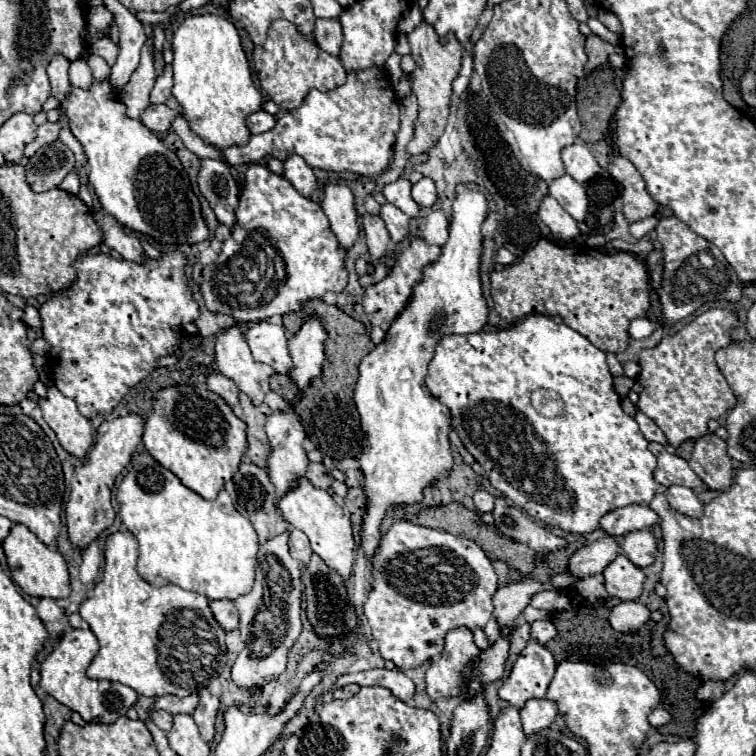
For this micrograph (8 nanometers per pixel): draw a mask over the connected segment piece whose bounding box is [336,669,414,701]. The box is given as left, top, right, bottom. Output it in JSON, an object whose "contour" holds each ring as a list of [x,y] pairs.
{"contour":[[[372,669],[372,671],[364,671],[364,673],[348,673],[348,675],[340,677],[336,687],[342,687],[346,683],[356,683],[360,687],[380,685],[380,687],[390,689],[392,695],[396,695],[402,701],[408,701],[414,695],[414,683],[398,669]]]}

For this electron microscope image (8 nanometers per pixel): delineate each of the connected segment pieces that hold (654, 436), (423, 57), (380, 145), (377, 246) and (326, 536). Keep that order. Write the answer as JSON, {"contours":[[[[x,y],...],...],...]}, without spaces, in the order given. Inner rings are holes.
{"contours":[[[[636,413],[634,415],[634,419],[636,419],[636,423],[640,425],[640,431],[644,433],[644,437],[648,439],[648,441],[656,441],[656,443],[662,443],[662,445],[666,445],[666,437],[664,437],[664,433],[660,431],[660,427],[650,419],[650,417],[646,417],[644,413]]],[[[422,21],[410,35],[410,49],[412,49],[412,57],[416,61],[416,71],[414,71],[414,93],[418,97],[418,121],[416,121],[416,131],[414,131],[414,139],[408,143],[406,151],[410,155],[422,155],[426,153],[430,147],[436,145],[438,137],[444,131],[446,125],[446,117],[450,111],[450,95],[452,95],[452,81],[456,79],[456,75],[460,73],[460,59],[462,59],[462,45],[460,41],[448,33],[446,41],[442,43],[438,33],[434,31],[434,27],[426,21]]],[[[364,69],[364,73],[348,73],[348,79],[340,89],[326,91],[326,93],[312,89],[298,109],[278,117],[276,127],[272,131],[252,135],[246,145],[232,145],[218,151],[222,159],[234,167],[260,163],[264,157],[276,157],[284,161],[288,155],[296,153],[304,157],[304,161],[310,167],[318,167],[324,171],[352,171],[364,177],[376,177],[390,163],[392,145],[396,141],[396,131],[400,127],[398,117],[400,117],[400,99],[394,93],[390,81],[386,79],[386,73],[382,69]]],[[[372,213],[362,215],[362,225],[364,225],[364,233],[366,233],[368,251],[370,251],[372,259],[378,261],[386,253],[386,245],[390,243],[388,229],[386,229],[382,217],[380,215],[372,215]]],[[[300,477],[296,481],[296,485],[292,489],[288,489],[286,495],[278,501],[278,509],[282,511],[284,519],[292,527],[298,527],[300,531],[306,533],[314,553],[318,553],[328,565],[332,565],[332,569],[336,569],[344,579],[350,577],[352,563],[354,563],[354,547],[356,547],[354,537],[352,537],[350,517],[332,499],[332,495],[328,491],[318,489],[306,477]]]]}

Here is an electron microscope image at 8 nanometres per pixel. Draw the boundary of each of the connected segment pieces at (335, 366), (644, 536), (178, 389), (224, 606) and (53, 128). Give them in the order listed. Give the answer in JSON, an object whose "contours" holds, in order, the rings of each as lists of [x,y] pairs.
{"contours":[[[[310,301],[306,305],[306,309],[300,313],[284,315],[284,329],[290,335],[296,335],[310,317],[316,317],[316,315],[320,317],[320,321],[328,333],[328,339],[324,341],[326,361],[324,361],[322,375],[312,379],[306,393],[296,387],[296,383],[292,381],[292,377],[288,373],[274,373],[270,377],[270,387],[286,403],[290,403],[294,407],[296,415],[300,417],[304,429],[306,429],[308,439],[316,445],[316,449],[320,449],[324,455],[328,455],[332,459],[358,457],[362,453],[364,435],[360,429],[360,417],[358,417],[358,411],[356,411],[356,405],[352,399],[352,391],[358,381],[358,365],[364,359],[364,355],[368,355],[374,349],[374,343],[370,341],[366,327],[362,323],[358,323],[356,319],[352,319],[350,315],[346,315],[344,311],[340,311],[338,307],[326,305],[324,301]]],[[[640,529],[624,535],[624,543],[620,545],[622,555],[626,555],[634,565],[648,567],[654,563],[656,555],[656,539],[650,529]]],[[[176,385],[156,393],[154,411],[144,423],[142,443],[146,451],[192,491],[204,499],[214,499],[226,481],[236,473],[248,449],[246,423],[238,419],[230,405],[206,387]]],[[[220,599],[220,601],[210,601],[210,609],[216,617],[216,621],[226,629],[226,631],[232,631],[232,629],[238,629],[238,609],[234,605],[234,601],[230,599]]],[[[60,115],[60,123],[50,123],[50,121],[46,121],[44,125],[40,125],[40,127],[38,127],[38,137],[36,137],[36,141],[24,149],[24,156],[30,158],[42,145],[48,145],[48,143],[56,141],[56,139],[58,139],[58,131],[60,131],[62,125],[66,125],[66,117],[64,117],[64,115]]]]}

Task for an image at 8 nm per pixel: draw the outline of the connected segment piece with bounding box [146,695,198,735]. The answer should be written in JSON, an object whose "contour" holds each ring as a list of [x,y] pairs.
{"contour":[[[162,695],[154,701],[152,709],[148,711],[148,719],[146,719],[146,725],[150,729],[150,733],[154,735],[154,721],[152,721],[152,713],[154,711],[168,711],[172,715],[178,715],[178,713],[194,713],[198,705],[198,697],[196,695],[188,695],[188,697],[176,697],[176,695]]]}

